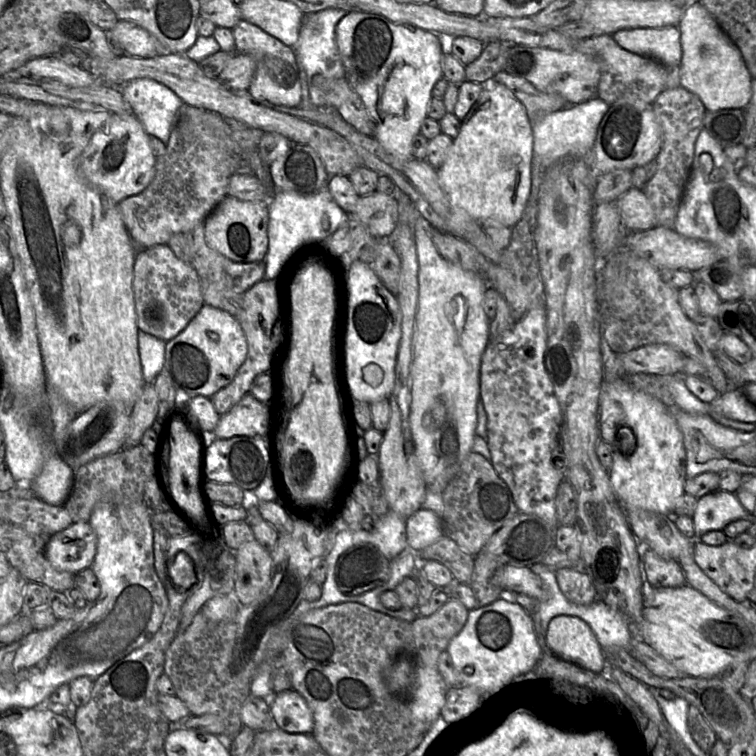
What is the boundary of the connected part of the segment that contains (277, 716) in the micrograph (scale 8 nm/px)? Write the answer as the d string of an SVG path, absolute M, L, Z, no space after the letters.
M293 690L274 694L270 701L273 724L290 734L312 734L313 714L302 695Z

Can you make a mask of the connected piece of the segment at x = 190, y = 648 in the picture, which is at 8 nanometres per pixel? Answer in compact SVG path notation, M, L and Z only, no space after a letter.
M201 610L196 613L191 624L182 632L175 635L165 653L163 674L166 674L173 683L175 696L185 703L190 716L212 714L220 717L225 724L225 731L221 736L225 740L234 738L243 728L241 708L250 695L250 682L242 682L231 673L234 649L237 642L238 627L234 625L234 618L225 621L212 621Z

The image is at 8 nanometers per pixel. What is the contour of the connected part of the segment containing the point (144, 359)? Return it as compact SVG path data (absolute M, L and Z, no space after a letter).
M143 331L138 332L142 373L146 383L153 383L164 367L165 341Z

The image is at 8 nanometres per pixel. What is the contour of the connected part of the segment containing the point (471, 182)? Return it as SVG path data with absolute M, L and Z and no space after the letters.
M490 81L483 85L479 98L460 122L458 135L452 139L443 163L436 169L439 186L450 206L460 208L472 220L513 227L523 214L531 188L533 134L525 107L506 86Z

